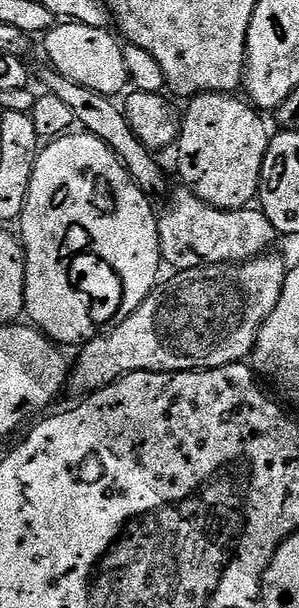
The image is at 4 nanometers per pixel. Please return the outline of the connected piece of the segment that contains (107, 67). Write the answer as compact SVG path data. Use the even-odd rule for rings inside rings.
M76 22L54 23L43 36L45 52L49 55L48 63L56 72L63 74L63 78L79 82L79 86L87 86L87 90L95 90L95 94L120 97L130 87L130 82L127 65L123 62L122 41L111 33L109 28L96 28Z

